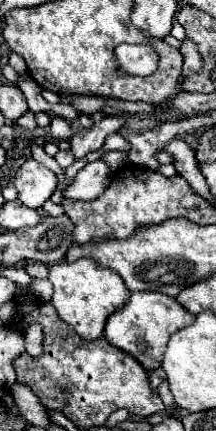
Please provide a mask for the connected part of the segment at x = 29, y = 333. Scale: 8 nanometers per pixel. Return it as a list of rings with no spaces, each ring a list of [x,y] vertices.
[[[34,324],[26,330],[26,352],[30,356],[40,356],[42,354],[42,335],[42,328],[38,324]]]

